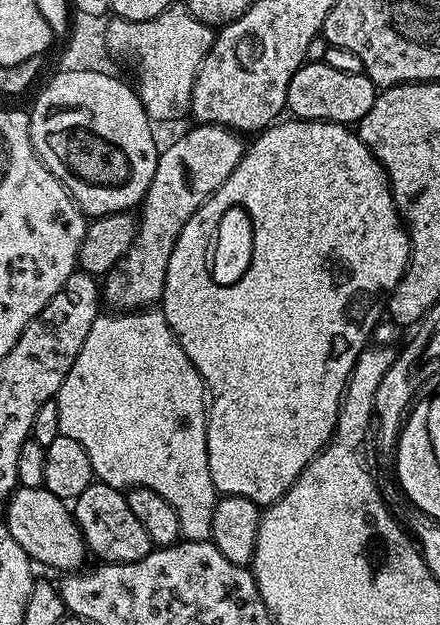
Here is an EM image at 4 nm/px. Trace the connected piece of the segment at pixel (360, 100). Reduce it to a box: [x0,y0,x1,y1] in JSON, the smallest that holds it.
[287,61,379,124]

